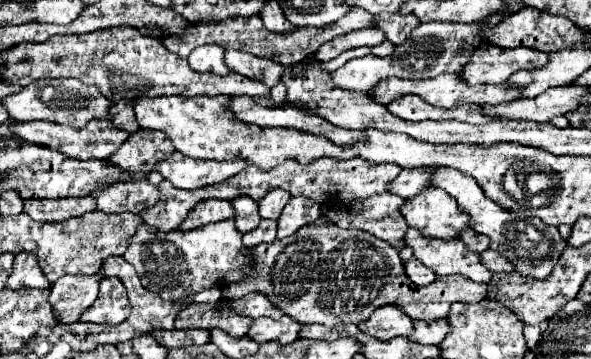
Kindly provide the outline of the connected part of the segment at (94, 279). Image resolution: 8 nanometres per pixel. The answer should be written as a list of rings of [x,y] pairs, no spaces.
[[[100,274],[94,276],[62,276],[52,284],[50,304],[60,322],[72,324],[80,318],[80,312],[86,310],[98,296]]]

